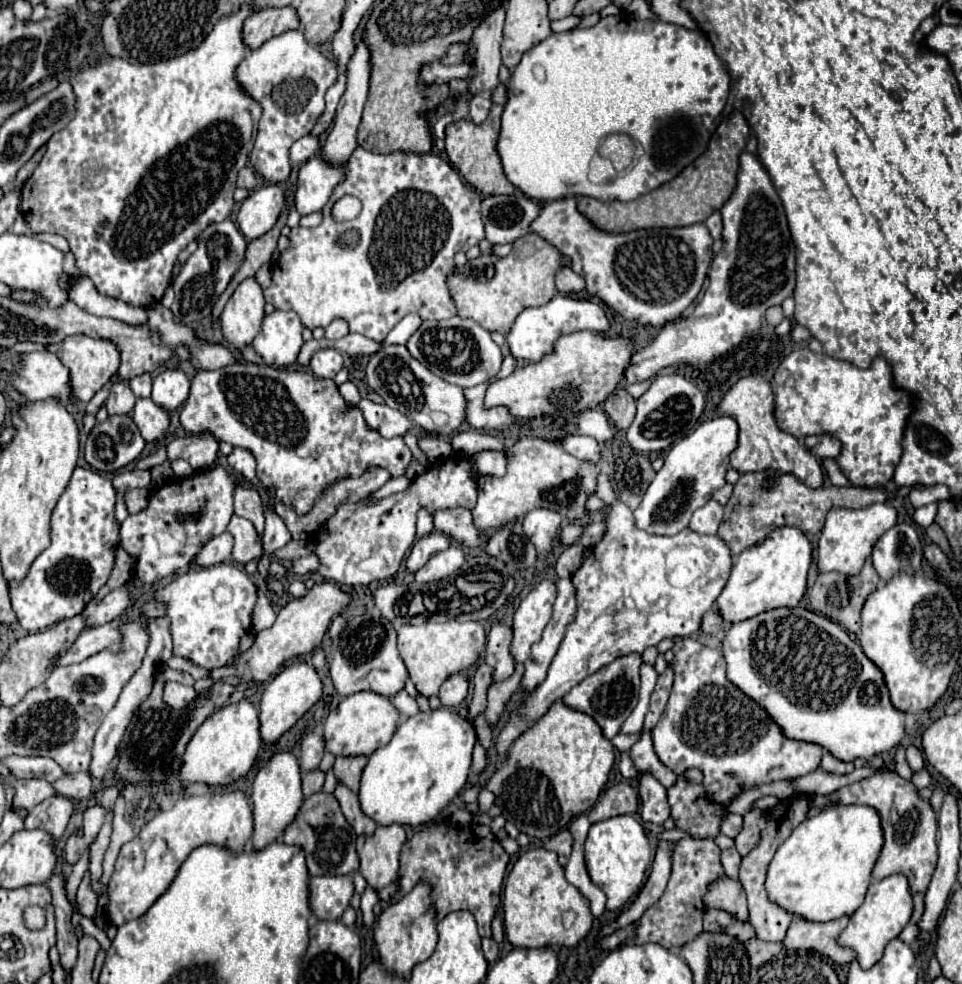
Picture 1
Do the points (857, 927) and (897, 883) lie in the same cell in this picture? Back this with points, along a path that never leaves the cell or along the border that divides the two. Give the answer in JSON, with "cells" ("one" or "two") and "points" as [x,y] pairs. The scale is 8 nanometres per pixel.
{"cells":"one","points":[[892,902]]}

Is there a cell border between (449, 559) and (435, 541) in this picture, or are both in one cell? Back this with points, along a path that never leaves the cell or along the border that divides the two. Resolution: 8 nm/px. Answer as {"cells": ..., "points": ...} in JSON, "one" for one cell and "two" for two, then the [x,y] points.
{"cells":"two","points":[[415,574],[428,562],[432,554],[443,552],[451,545]]}

